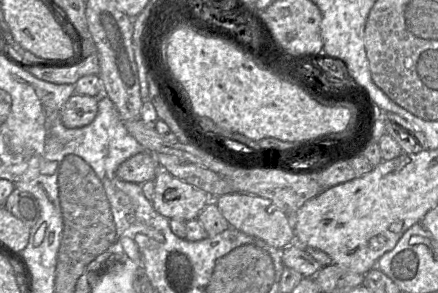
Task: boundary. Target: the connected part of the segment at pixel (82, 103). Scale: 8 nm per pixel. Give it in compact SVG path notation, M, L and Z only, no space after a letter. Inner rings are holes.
M72 95L61 110L61 121L66 128L80 128L90 124L98 112L99 97Z

